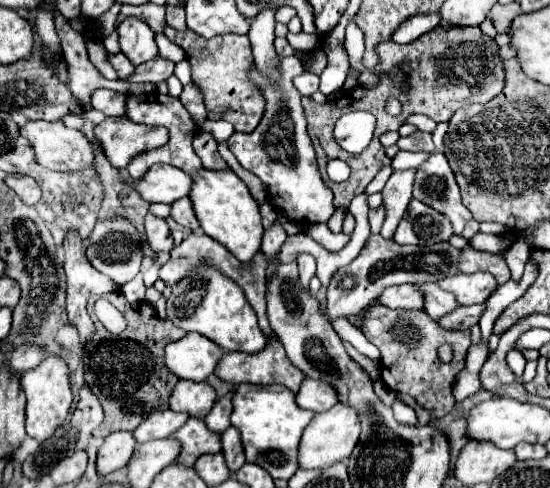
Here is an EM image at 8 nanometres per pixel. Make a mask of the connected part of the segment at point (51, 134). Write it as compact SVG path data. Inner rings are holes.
M28 121L26 125L20 127L20 137L28 139L34 153L36 153L36 163L52 169L52 171L80 171L86 167L92 167L94 163L94 151L92 143L84 137L82 131L66 127L62 121Z

